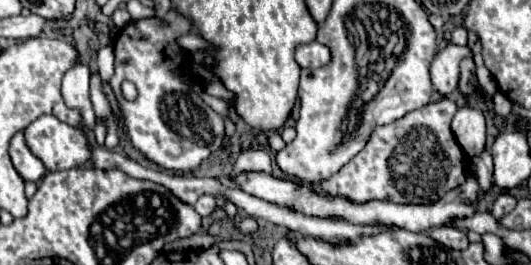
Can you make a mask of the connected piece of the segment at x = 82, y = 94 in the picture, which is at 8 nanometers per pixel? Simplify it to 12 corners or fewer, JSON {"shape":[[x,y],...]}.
{"shape":[[75,64],[63,76],[61,94],[81,112],[81,130],[95,128],[89,102],[89,68]]}

